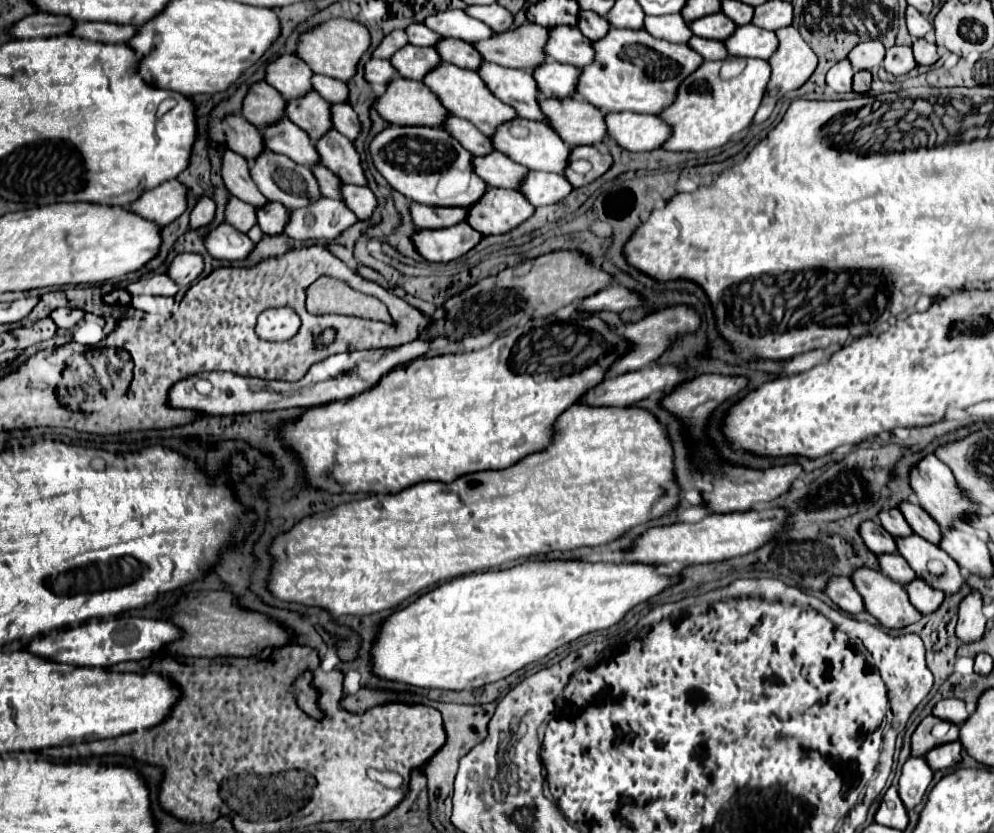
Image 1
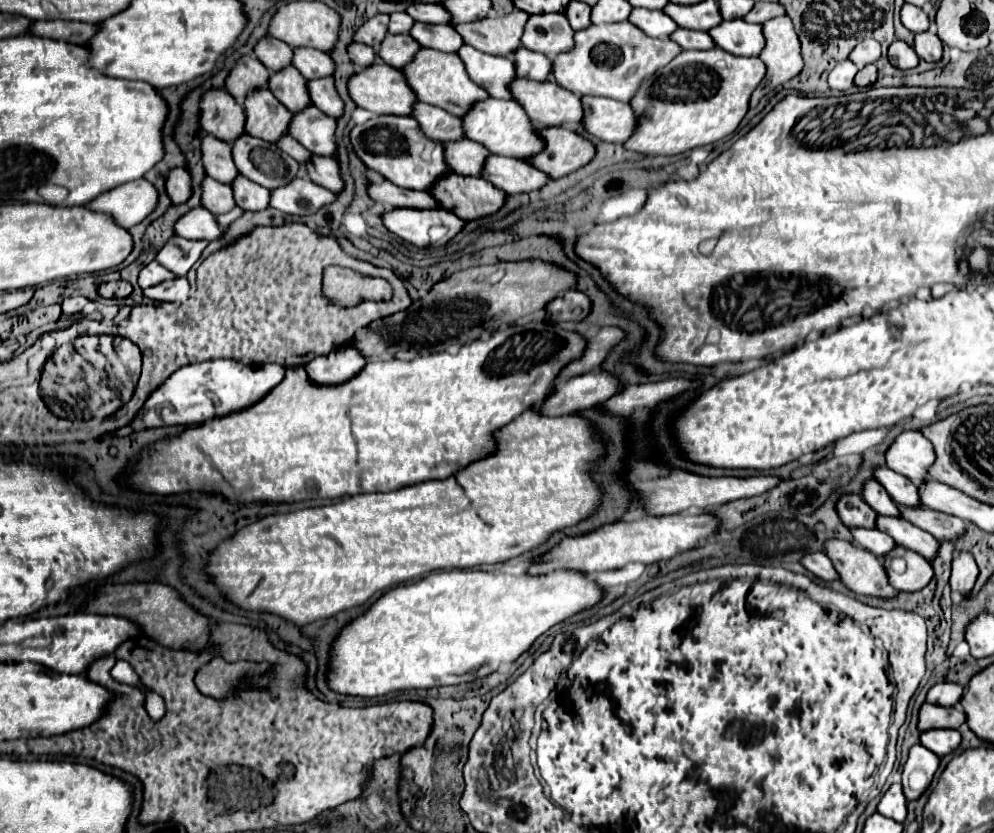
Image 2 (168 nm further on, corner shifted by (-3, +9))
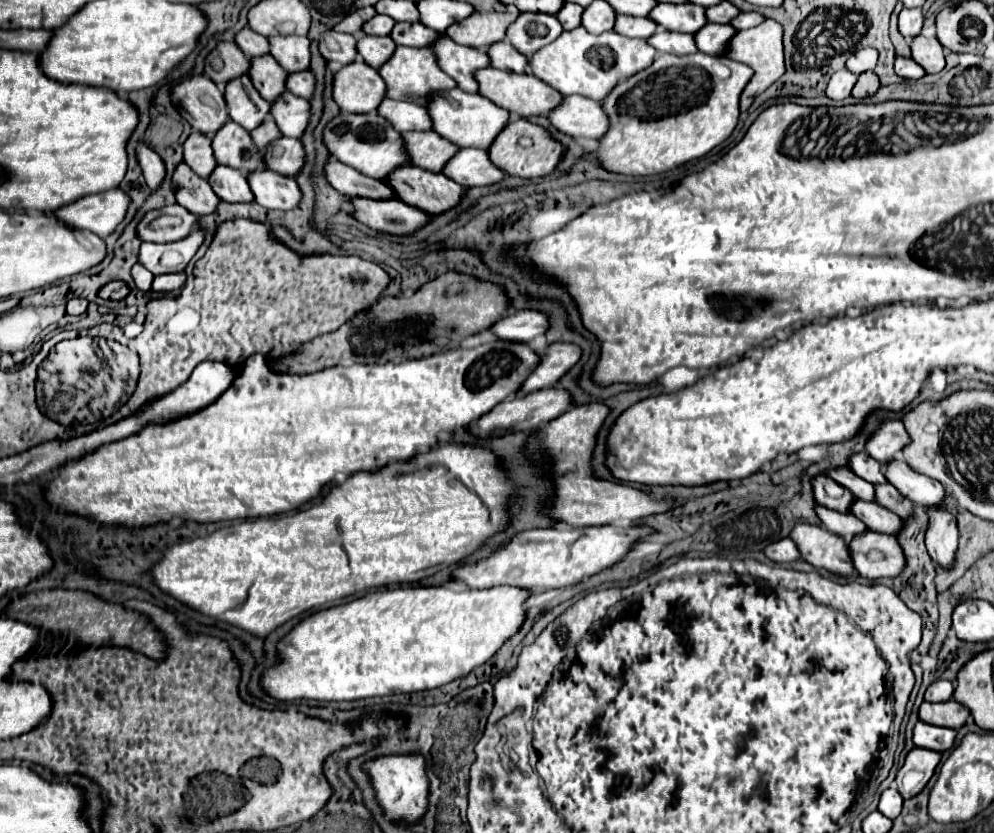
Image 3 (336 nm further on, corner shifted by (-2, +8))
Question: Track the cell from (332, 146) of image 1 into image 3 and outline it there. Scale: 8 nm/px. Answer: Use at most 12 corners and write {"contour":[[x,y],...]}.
{"contour":[[285,91],[271,115],[285,137],[299,139],[309,103]]}

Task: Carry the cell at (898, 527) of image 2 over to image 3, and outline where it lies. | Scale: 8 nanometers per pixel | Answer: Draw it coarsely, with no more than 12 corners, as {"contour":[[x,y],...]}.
{"contour":[[875,501],[851,503],[851,511],[867,529],[897,535],[899,515]]}

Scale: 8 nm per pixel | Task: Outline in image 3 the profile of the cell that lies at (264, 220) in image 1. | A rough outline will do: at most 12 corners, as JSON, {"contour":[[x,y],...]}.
{"contour":[[217,165],[207,181],[227,203],[251,203],[253,193],[237,169]]}

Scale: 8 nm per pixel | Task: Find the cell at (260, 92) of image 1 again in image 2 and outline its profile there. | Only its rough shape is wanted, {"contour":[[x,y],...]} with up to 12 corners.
{"contour":[[244,56],[226,78],[228,92],[244,104],[268,84],[270,72],[256,56]]}

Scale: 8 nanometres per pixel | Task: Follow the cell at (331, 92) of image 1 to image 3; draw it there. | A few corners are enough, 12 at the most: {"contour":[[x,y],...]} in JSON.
{"contour":[[269,37],[287,73],[309,69],[307,37]]}

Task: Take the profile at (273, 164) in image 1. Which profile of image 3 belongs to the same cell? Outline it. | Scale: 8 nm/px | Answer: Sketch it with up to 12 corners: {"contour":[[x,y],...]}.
{"contour":[[229,121],[211,141],[219,165],[265,169],[249,133]]}

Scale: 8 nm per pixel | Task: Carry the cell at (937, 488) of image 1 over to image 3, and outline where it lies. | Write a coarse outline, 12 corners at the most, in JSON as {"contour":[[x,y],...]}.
{"contour":[[883,421],[865,451],[881,465],[909,443],[901,421]]}

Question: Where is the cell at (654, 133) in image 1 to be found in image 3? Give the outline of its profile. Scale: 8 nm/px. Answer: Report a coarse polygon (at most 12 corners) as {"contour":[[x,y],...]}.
{"contour":[[567,95],[547,115],[571,137],[601,139],[609,121],[601,105]]}

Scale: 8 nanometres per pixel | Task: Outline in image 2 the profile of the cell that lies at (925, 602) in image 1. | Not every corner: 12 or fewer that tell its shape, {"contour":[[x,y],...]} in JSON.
{"contour":[[900,546],[904,572],[890,570],[898,592],[918,592],[934,576],[930,562]]}

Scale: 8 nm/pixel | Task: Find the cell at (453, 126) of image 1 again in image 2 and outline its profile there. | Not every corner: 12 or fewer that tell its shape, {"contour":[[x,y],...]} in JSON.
{"contour":[[418,102],[412,116],[434,140],[466,138],[462,120]]}

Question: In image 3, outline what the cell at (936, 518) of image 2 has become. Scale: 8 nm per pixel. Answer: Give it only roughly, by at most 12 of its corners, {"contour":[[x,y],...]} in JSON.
{"contour":[[889,483],[875,485],[875,501],[903,519],[911,501]]}

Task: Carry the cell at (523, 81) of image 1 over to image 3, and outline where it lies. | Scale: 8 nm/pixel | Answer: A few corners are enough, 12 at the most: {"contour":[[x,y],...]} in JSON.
{"contour":[[441,33],[431,49],[457,87],[477,93],[475,69],[489,67],[487,53]]}

